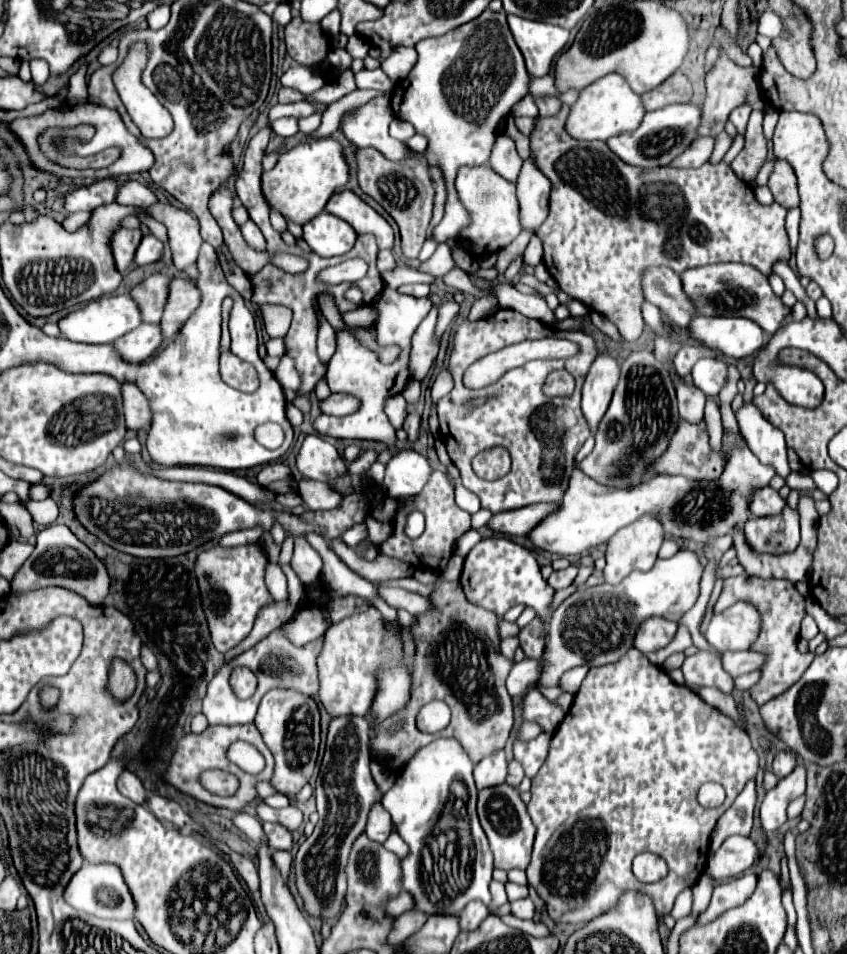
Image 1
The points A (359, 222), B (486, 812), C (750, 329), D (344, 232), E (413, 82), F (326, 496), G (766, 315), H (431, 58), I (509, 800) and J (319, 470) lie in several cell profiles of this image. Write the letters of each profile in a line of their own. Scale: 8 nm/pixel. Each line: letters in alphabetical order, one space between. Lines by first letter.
A
B I
C
D
E H
F
G
J

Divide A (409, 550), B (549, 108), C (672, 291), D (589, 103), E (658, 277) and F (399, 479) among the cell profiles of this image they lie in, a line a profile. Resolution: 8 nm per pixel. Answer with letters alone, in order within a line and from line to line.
A
B
C E
D
F

